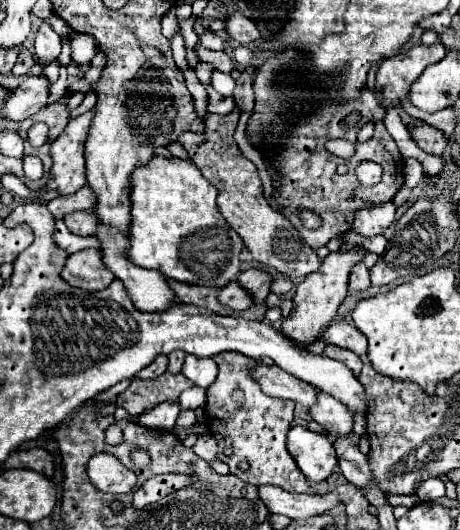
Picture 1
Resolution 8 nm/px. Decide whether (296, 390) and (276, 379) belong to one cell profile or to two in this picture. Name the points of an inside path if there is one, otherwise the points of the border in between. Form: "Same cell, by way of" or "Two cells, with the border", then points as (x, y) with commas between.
Same cell, by way of (289, 384)

